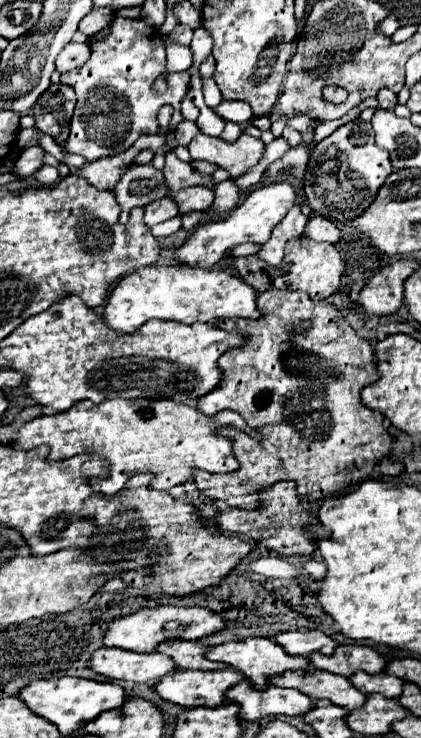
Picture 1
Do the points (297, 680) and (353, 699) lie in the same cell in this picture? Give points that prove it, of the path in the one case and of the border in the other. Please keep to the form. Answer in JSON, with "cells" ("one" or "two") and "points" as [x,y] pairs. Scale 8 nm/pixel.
{"cells":"one","points":[[325,693]]}

